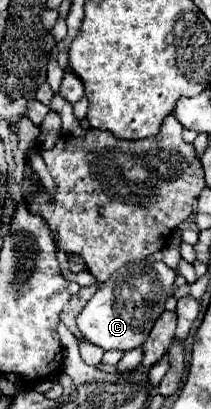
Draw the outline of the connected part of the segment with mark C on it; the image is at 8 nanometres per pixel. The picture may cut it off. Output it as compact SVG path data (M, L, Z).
M130 262L116 270L112 278L100 284L98 292L76 316L76 324L82 338L100 346L102 350L132 350L144 344L148 332L152 330L156 318L164 312L164 302L168 290L176 280L176 270L168 268L164 262Z

